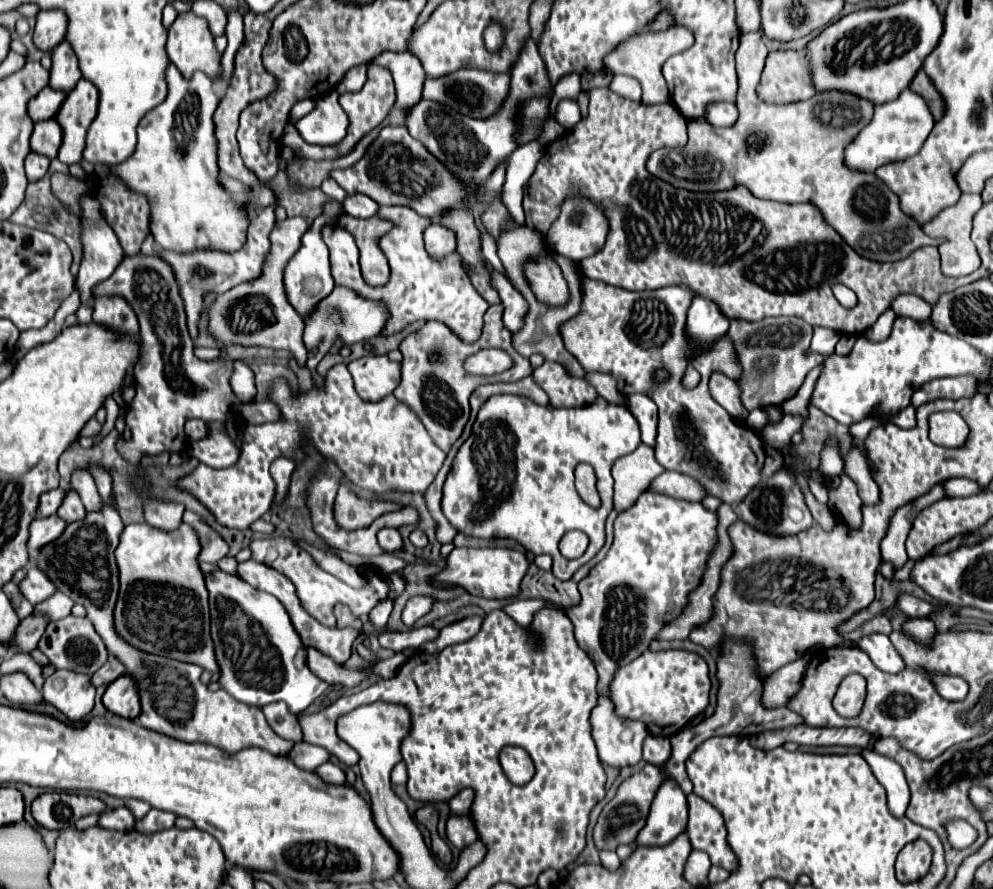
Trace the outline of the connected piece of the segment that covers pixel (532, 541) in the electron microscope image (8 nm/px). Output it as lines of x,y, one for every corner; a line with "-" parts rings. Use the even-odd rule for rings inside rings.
498,394
498,396
492,396
478,412
478,418
474,422
474,428
472,428
472,436
460,446
454,462
452,462
452,470
448,472
446,476
446,482
444,482
444,488
442,488
442,512
444,516
450,520
450,524
458,530
458,532
466,532
466,536
476,536
476,538
512,538
516,542
520,542
526,550
530,550
532,554
550,554
554,558
554,566
552,566
552,572
556,578
560,580
570,580
572,574
582,566
586,564
590,558
594,558
594,554
602,548
604,544
604,522
608,518
608,514
612,512
612,464
620,458
620,456
626,456
630,454
636,446
640,444
640,430
638,430
638,422
636,418
630,414
630,410
626,406
616,406
616,404
610,404
602,398
596,398
596,402
588,404
588,406
582,406
582,408
546,408
546,406
538,406
534,404
530,398
526,396
514,396
514,394
-
580,462
586,462
590,464
594,470
596,470
596,476
598,476
598,492
600,492
600,498
602,498
602,506
600,508
592,508
588,506
576,492
574,488
574,468
576,464
-
568,530
582,530
588,538
590,538
590,544
588,544
588,550
578,558
578,560
568,560
560,554
558,550
558,542
560,538
568,532

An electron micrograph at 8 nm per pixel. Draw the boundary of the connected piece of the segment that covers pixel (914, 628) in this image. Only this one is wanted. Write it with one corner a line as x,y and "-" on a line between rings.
910,618
902,624
902,634
912,638
920,646
930,646
936,638
936,626
928,618

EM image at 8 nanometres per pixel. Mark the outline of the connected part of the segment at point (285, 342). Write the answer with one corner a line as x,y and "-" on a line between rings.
294,216
278,222
270,234
272,250
266,260
266,268
260,278
252,282
244,282
226,294
220,294
210,308
210,332
220,342
220,350
226,350
230,344
244,344
244,346
270,346
282,348
294,354
300,364
306,364
306,346
302,340
304,332
304,318
290,308
286,300
286,292
282,286
282,272
288,260
302,244
302,236
310,230
310,220
304,216

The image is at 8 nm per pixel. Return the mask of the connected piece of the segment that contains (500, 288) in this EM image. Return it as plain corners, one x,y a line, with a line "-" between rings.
486,262
486,266
488,266
490,274
494,276
494,288
500,294
500,300
502,300
502,306
504,306
504,326
510,332
516,332
522,326
522,318
528,310
528,304
502,272
494,270
488,262

